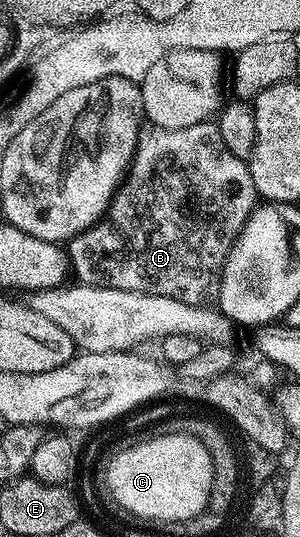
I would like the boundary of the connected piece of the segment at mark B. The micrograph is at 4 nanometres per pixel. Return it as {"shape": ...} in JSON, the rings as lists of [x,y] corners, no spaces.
{"shape":[[[207,120],[194,124],[192,127],[170,128],[158,127],[145,124],[140,127],[136,154],[132,157],[132,163],[128,166],[128,172],[124,181],[116,189],[112,203],[108,206],[108,213],[101,218],[95,226],[89,230],[83,230],[81,234],[71,239],[66,246],[66,255],[70,263],[70,270],[73,275],[77,274],[79,281],[85,286],[101,286],[102,288],[118,288],[130,292],[142,292],[143,294],[157,294],[168,296],[179,302],[185,302],[190,306],[209,305],[220,293],[220,277],[224,271],[224,265],[228,254],[232,250],[233,243],[239,237],[248,217],[258,205],[258,195],[254,188],[252,173],[248,171],[248,162],[245,159],[234,156],[230,148],[222,141],[222,132],[215,121]]]}

